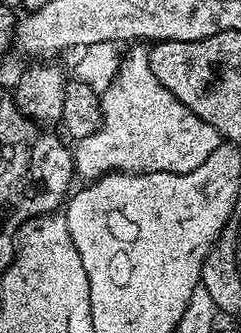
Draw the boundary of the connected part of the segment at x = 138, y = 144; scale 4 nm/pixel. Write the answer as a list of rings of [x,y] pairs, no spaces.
[[[141,46],[130,48],[133,49],[124,53],[113,81],[106,86],[105,92],[100,93],[101,124],[95,134],[76,141],[72,149],[76,175],[86,176],[84,179],[89,182],[128,169],[132,160],[173,160],[176,156],[197,156],[206,160],[223,143],[221,133],[215,130],[215,126],[211,126],[211,122],[199,118],[186,104],[180,104],[173,93],[159,83],[149,65],[148,51]]]

